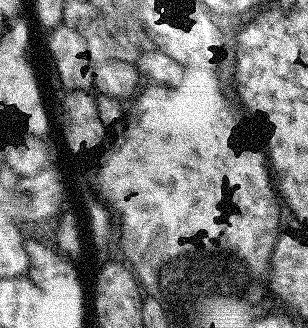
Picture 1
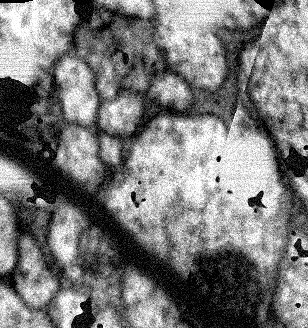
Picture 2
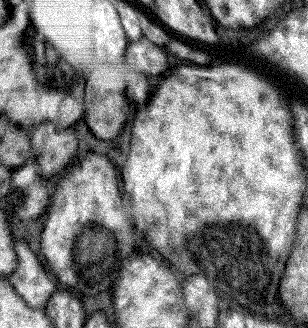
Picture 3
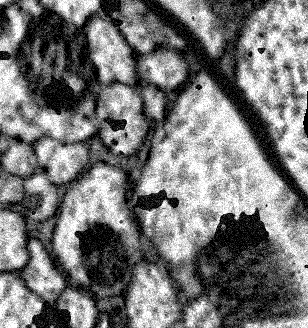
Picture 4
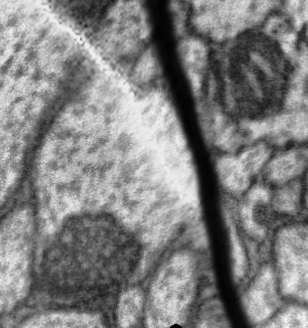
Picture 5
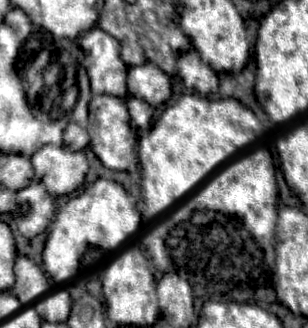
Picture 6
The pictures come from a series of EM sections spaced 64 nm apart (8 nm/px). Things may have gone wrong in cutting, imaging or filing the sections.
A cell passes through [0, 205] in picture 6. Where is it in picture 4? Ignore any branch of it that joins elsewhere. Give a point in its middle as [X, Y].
[9, 191]

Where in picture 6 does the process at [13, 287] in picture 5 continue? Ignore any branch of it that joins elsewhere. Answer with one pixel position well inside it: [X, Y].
[303, 280]

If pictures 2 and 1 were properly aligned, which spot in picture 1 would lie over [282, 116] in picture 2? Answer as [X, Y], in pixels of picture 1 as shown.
[271, 108]

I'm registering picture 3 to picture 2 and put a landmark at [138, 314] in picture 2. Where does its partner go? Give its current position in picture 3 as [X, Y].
[132, 317]

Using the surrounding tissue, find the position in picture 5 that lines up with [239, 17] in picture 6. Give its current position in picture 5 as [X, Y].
[111, 3]

